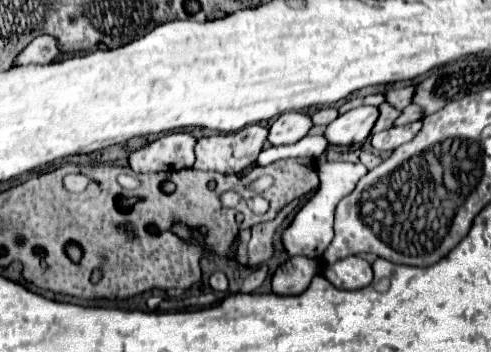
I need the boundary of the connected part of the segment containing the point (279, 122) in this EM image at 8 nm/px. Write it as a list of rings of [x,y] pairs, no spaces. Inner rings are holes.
[[[285,112],[281,114],[269,130],[269,142],[273,146],[287,146],[295,144],[297,140],[305,138],[311,130],[313,122],[309,114],[303,112]]]

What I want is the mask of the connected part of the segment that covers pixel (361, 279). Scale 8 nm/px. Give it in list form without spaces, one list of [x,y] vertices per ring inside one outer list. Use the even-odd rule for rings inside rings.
[[[349,256],[327,264],[323,270],[325,278],[341,290],[359,290],[371,284],[373,270],[371,264],[359,256]]]

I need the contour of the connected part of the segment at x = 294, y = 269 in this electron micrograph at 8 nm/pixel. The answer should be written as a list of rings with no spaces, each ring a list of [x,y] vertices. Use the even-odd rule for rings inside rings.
[[[305,256],[289,258],[273,274],[273,292],[275,294],[301,294],[307,290],[311,278],[317,272],[317,262]]]

